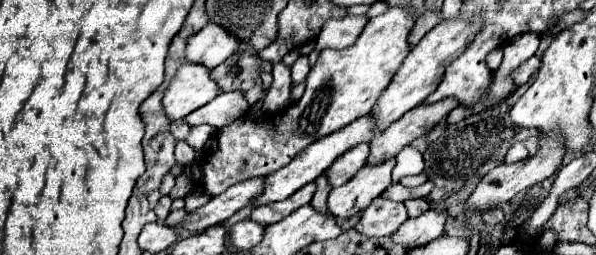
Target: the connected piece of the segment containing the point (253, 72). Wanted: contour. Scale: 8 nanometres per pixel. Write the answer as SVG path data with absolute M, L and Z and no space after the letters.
M238 49L224 63L212 69L212 79L220 87L220 93L242 91L250 105L264 97L264 85L258 75L258 69L272 71L272 63L264 63L256 53Z

